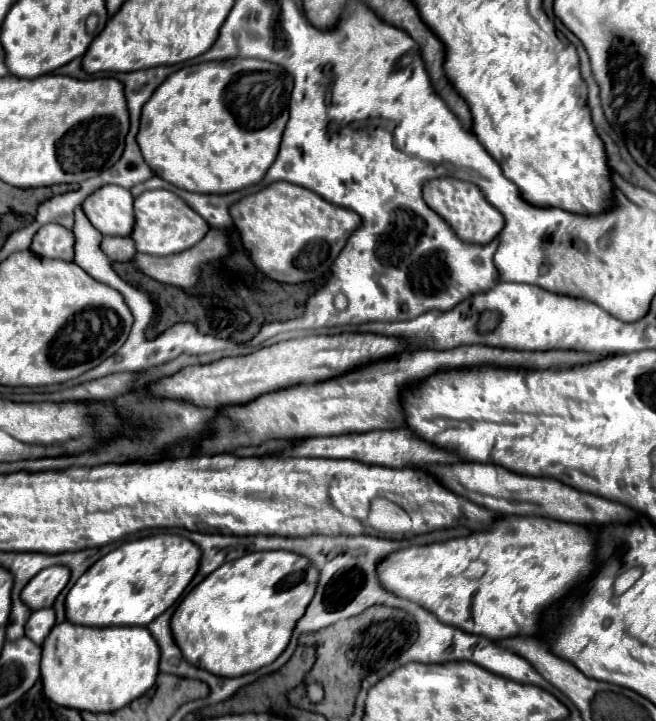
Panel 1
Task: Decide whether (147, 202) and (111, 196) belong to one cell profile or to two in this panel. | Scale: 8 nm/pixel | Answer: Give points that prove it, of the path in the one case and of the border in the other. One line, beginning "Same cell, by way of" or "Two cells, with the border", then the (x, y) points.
Two cells, with the border (129, 236), (129, 234), (132, 232), (135, 221), (133, 208), (134, 198)

